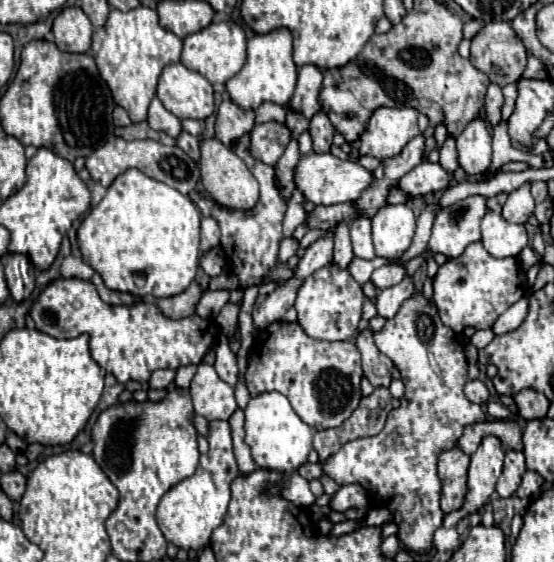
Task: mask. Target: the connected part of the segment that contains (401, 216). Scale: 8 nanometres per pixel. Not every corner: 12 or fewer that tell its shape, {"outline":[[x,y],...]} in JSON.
{"outline":[[406,204],[372,218],[376,256],[400,258],[416,218]]}

